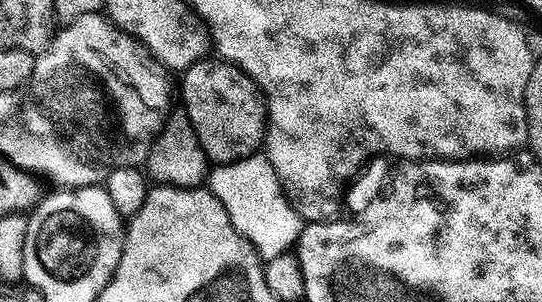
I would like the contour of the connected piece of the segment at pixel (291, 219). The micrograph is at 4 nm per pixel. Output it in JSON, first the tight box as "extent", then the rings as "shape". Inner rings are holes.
{"extent":[207,153,303,260],"shape":[[[264,153],[248,154],[234,162],[223,162],[214,165],[207,175],[207,188],[227,208],[231,224],[257,250],[263,260],[274,258],[279,254],[292,251],[301,234],[303,220],[299,212],[287,200],[271,168],[271,160]]]}

